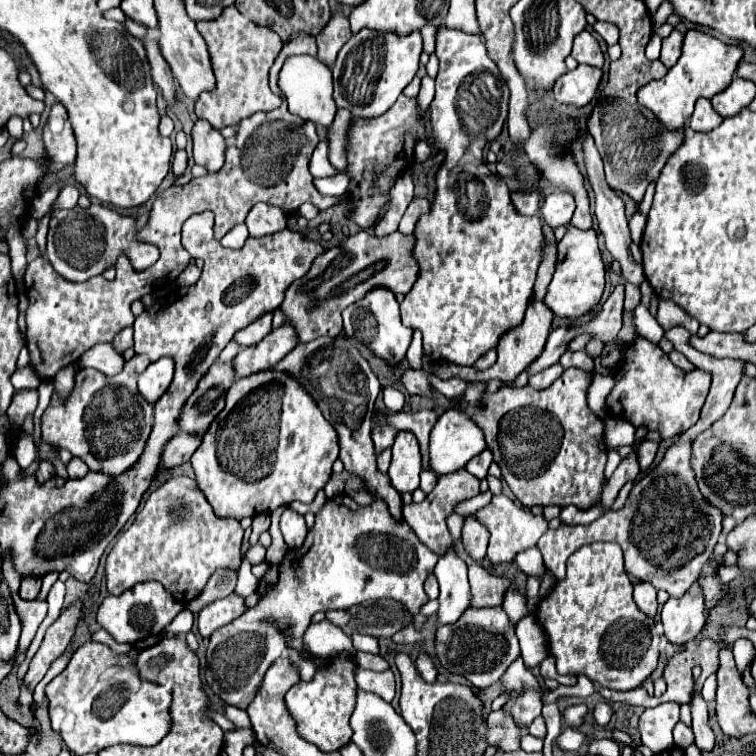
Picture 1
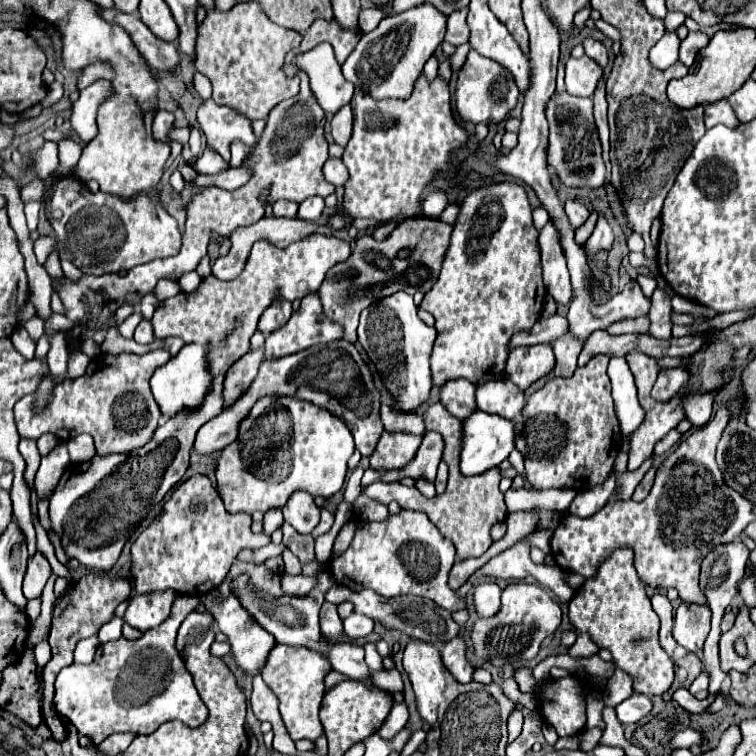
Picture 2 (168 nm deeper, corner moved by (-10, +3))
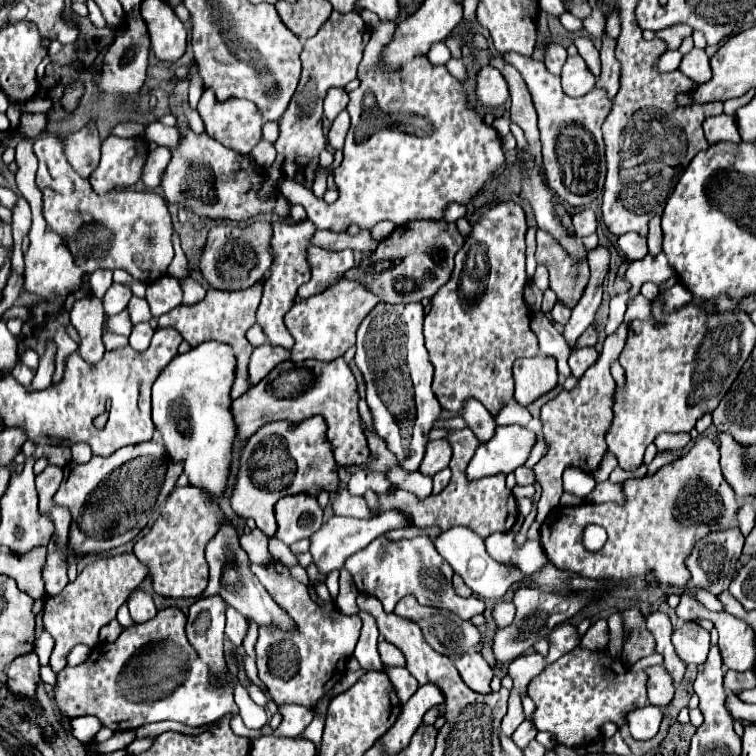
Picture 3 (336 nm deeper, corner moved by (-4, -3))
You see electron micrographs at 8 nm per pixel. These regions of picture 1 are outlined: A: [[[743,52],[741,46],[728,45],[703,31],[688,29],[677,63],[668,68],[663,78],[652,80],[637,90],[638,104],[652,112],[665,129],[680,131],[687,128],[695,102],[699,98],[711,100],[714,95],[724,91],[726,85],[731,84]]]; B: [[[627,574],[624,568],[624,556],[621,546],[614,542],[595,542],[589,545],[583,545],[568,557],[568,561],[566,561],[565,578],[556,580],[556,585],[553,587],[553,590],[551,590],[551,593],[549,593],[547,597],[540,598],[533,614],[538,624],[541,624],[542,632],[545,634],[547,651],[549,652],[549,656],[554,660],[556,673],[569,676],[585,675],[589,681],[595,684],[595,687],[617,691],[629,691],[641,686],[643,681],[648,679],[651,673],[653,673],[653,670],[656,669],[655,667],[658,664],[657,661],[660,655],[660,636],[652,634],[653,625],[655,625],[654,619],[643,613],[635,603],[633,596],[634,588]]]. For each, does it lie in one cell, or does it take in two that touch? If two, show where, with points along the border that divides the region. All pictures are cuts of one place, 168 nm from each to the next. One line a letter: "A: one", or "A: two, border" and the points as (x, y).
A: one
B: one

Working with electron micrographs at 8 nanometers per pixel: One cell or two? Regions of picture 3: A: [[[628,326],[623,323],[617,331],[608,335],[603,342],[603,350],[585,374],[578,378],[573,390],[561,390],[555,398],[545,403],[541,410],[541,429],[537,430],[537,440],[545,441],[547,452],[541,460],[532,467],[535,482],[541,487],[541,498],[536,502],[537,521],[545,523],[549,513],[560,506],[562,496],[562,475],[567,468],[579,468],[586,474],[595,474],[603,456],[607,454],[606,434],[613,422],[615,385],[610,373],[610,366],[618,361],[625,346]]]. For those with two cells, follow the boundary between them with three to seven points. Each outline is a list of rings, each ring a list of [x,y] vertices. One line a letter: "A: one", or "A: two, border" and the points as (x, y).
A: one

